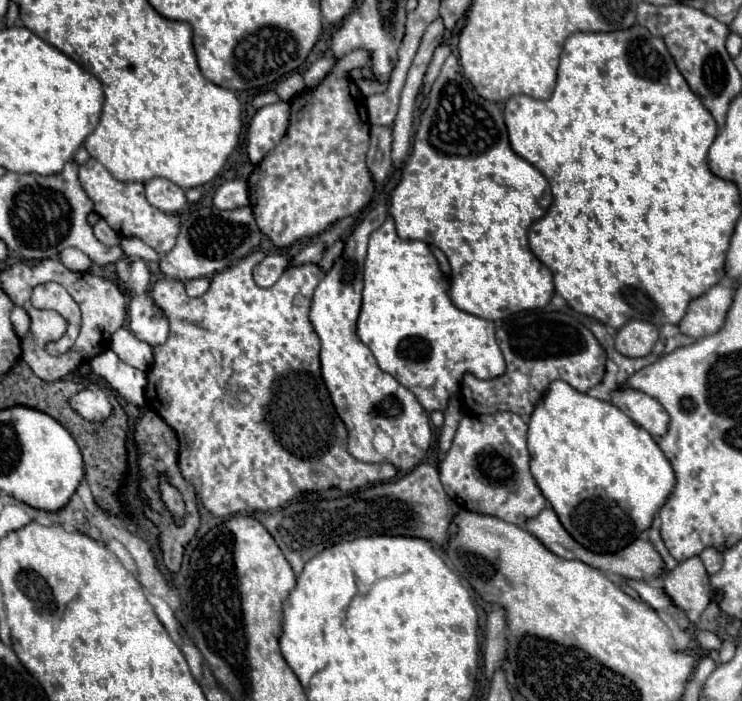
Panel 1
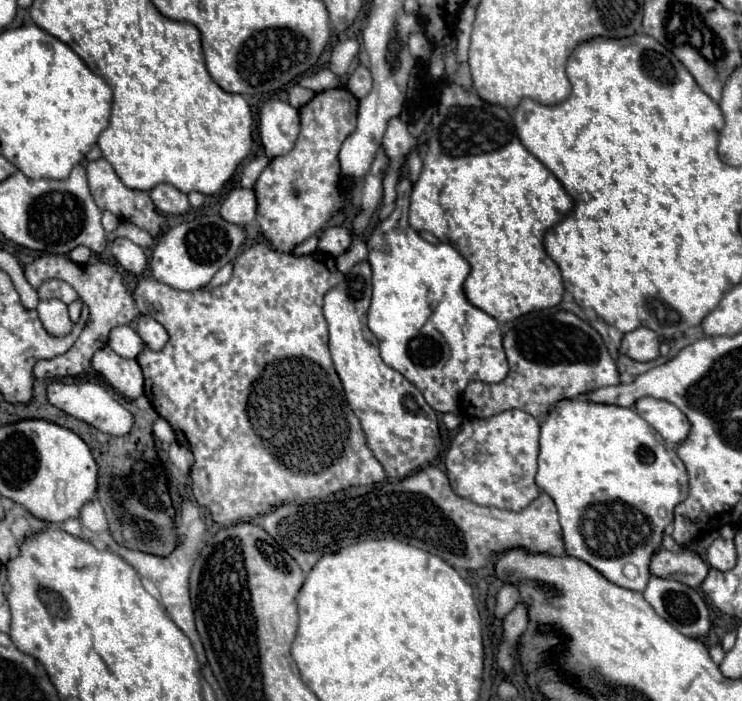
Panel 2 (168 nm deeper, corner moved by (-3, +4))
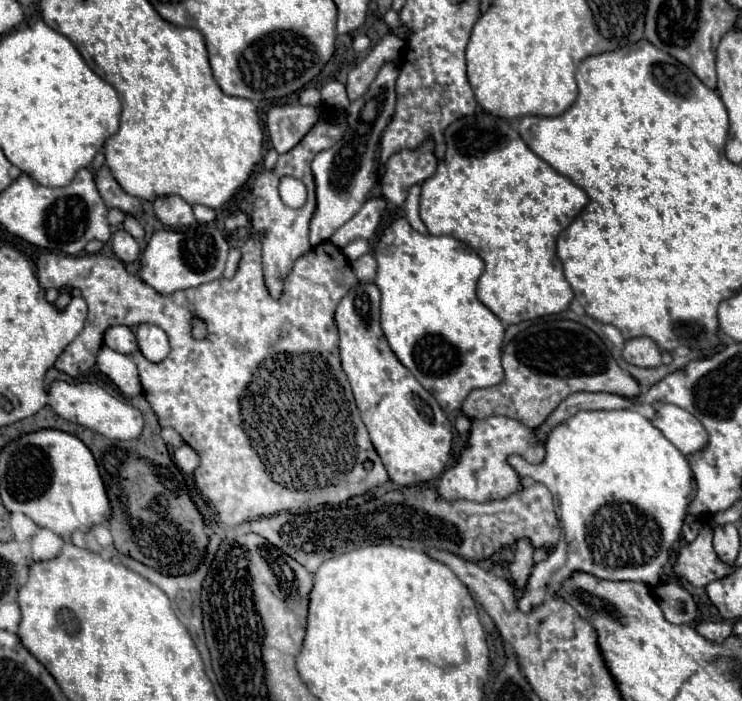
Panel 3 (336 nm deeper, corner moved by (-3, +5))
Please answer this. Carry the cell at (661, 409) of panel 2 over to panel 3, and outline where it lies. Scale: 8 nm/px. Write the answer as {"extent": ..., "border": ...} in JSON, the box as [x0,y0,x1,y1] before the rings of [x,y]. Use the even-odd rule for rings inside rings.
{"extent":[653,405,709,455],"border":[[[663,405],[657,415],[653,417],[653,425],[683,453],[683,455],[691,455],[701,451],[707,441],[709,435],[705,431],[705,427],[699,423],[699,419],[695,419],[695,415],[691,415],[689,411],[677,407],[677,405]]]}

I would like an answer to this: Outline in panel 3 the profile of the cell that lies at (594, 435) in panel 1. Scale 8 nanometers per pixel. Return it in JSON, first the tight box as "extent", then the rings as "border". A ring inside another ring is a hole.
{"extent":[507,409,696,613],"border":[[[633,409],[579,411],[549,433],[545,451],[547,455],[541,465],[531,465],[519,455],[509,455],[507,463],[521,477],[531,477],[551,491],[561,535],[567,541],[567,555],[551,555],[533,567],[527,591],[519,599],[519,609],[527,613],[535,605],[541,605],[547,595],[555,593],[577,571],[609,581],[659,583],[661,569],[669,559],[671,545],[681,535],[683,519],[696,489],[685,455],[649,419]]]}

